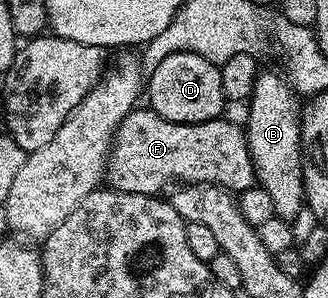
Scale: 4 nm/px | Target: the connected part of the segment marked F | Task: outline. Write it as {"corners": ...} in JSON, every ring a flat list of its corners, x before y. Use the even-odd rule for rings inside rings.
{"corners":[[149,109,130,111,114,130,104,179,113,190,155,197,175,185,187,183,211,183,231,193,256,183,246,133,239,124,237,127,229,123,226,117,199,123,164,121,164,117]]}

